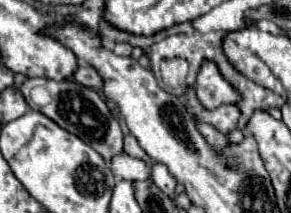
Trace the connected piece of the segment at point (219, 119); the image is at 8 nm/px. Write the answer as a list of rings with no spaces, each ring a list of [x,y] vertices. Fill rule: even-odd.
[[[189,87],[185,91],[185,95],[189,97],[189,113],[197,115],[201,121],[207,121],[211,125],[215,125],[221,133],[227,133],[231,129],[237,127],[237,119],[239,119],[239,109],[235,105],[221,105],[215,111],[207,111],[195,97],[195,91]]]

